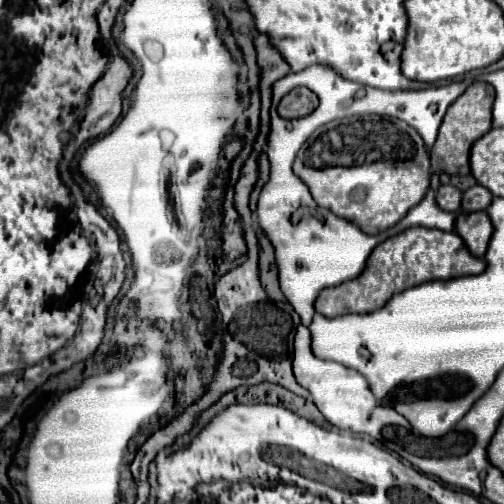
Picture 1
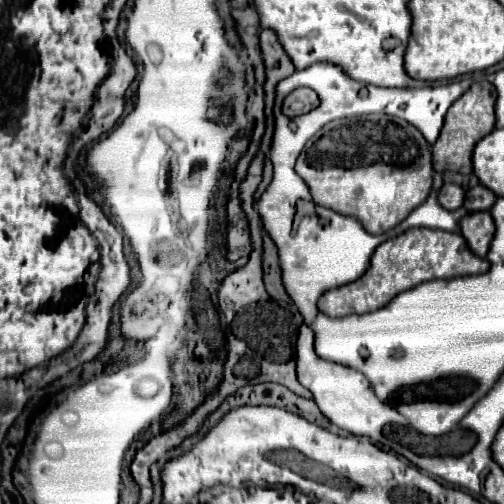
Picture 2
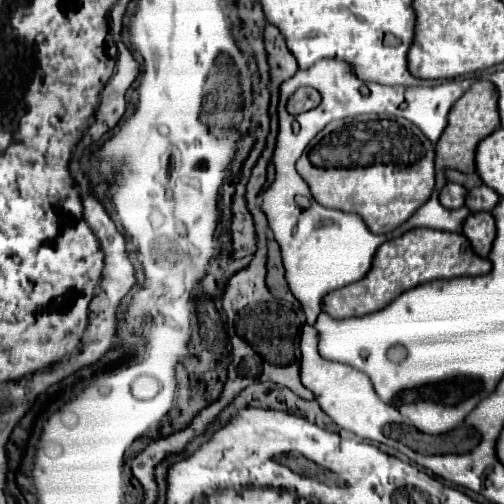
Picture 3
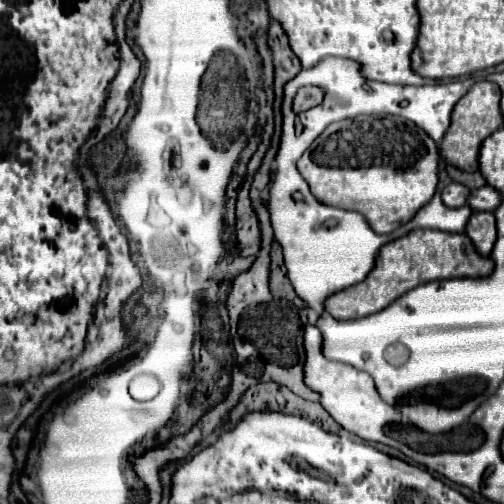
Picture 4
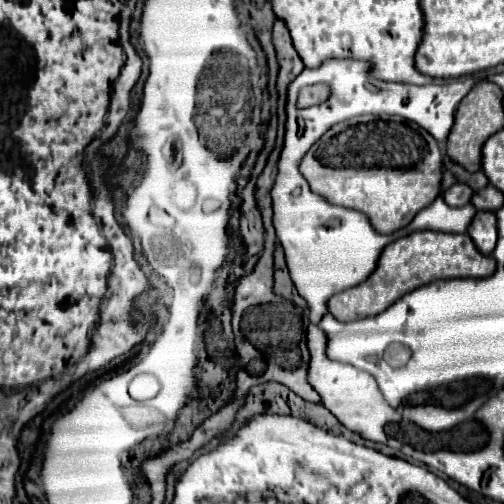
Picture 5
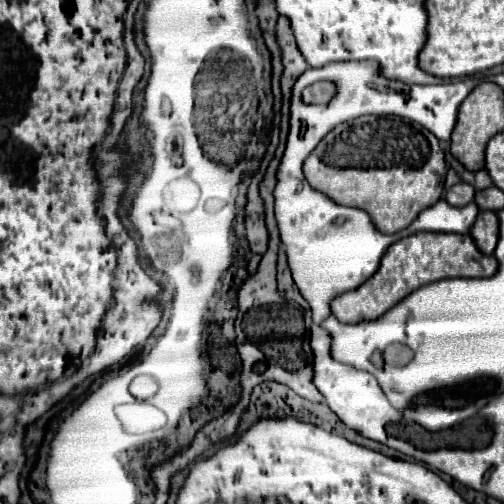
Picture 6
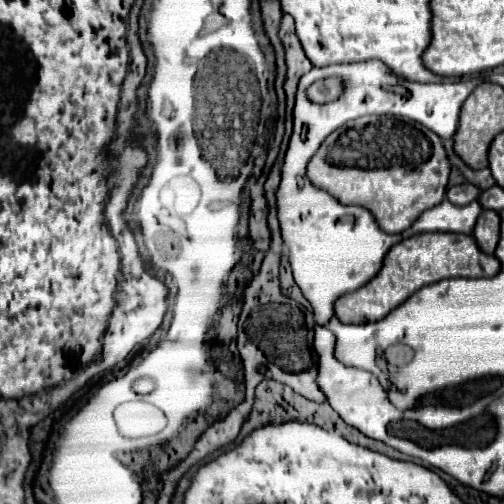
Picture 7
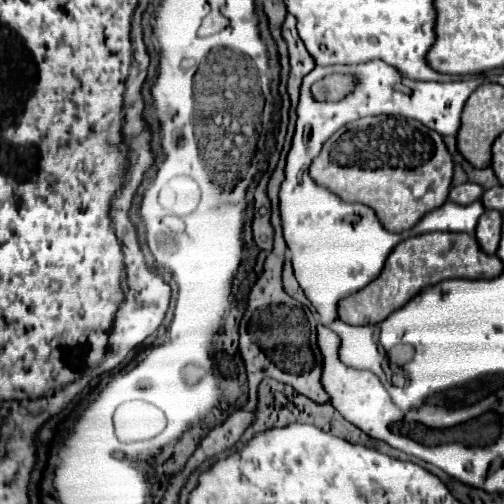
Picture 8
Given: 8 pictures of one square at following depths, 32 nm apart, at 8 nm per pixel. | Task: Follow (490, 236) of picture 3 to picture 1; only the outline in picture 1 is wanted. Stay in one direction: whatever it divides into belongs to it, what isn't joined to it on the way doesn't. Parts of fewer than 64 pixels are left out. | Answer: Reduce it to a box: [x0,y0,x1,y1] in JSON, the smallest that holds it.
[456,212,494,258]

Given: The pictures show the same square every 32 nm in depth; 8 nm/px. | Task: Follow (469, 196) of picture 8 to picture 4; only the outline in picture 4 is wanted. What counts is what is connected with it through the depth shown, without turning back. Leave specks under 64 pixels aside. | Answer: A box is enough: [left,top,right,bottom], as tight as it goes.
[442,182,470,208]

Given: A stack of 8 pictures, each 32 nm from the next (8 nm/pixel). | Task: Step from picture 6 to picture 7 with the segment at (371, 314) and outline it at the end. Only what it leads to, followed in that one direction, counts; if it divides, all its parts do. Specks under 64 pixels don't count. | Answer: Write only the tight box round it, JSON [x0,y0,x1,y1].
[336,232,500,324]

